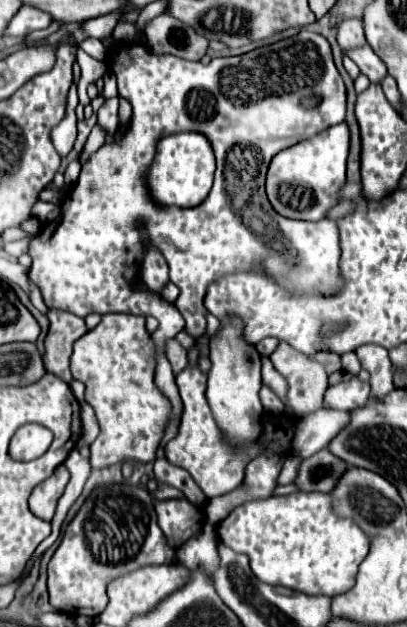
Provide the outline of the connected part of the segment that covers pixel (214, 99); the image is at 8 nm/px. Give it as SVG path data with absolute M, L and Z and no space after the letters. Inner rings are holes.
M300 31L294 39L284 39L284 41L278 41L274 45L268 45L264 49L254 49L250 53L244 53L244 55L238 55L238 57L216 57L212 59L208 65L202 65L202 63L194 63L194 61L186 61L186 59L178 59L174 55L148 55L148 49L144 45L124 45L124 47L118 47L116 51L112 51L108 55L110 59L110 69L116 73L116 79L118 79L118 93L120 97L128 99L132 103L132 123L130 123L130 129L126 133L126 137L120 141L120 143L104 144L104 147L100 147L88 161L88 165L82 169L80 173L80 179L78 183L74 185L74 189L70 191L70 197L64 201L64 207L62 207L62 217L60 221L56 223L58 227L54 229L52 237L48 239L42 239L42 233L30 241L30 249L28 249L28 255L32 257L32 267L28 271L28 277L32 283L36 283L40 287L40 293L42 293L42 299L46 303L46 307L54 307L54 309L64 309L64 311L70 311L78 317L86 317L88 313L130 313L130 315L152 315L160 321L158 329L152 333L152 339L154 339L154 345L156 345L156 385L160 387L162 393L166 393L166 397L172 401L172 407L174 407L174 413L172 413L172 419L166 427L166 435L162 439L162 447L178 433L176 429L176 415L180 413L182 409L182 401L180 401L180 393L178 393L178 387L176 387L176 381L174 381L174 373L172 373L172 367L170 367L170 361L166 359L166 351L164 351L164 345L170 337L176 337L184 325L186 325L186 333L190 333L192 337L202 337L206 333L206 307L204 307L204 297L206 297L206 291L208 291L208 285L212 285L214 281L218 281L220 277L224 275L230 275L230 273L240 273L242 269L248 271L252 265L260 265L266 273L270 273L270 277L274 277L274 281L278 285L282 285L290 295L310 295L310 293L322 293L322 295L336 295L338 289L342 289L344 281L342 281L342 275L340 275L340 269L338 269L338 261L340 261L340 235L338 235L338 225L334 219L322 219L318 223L310 223L310 221L294 221L294 219L286 219L282 215L278 215L268 197L266 197L266 191L264 191L264 179L266 179L266 171L268 171L268 165L270 165L270 159L280 153L282 149L286 147L292 147L296 143L300 143L302 139L308 139L308 137L314 137L316 133L332 127L332 125L338 125L344 121L344 115L346 115L346 87L344 87L344 81L332 61L332 51L330 51L330 43L318 35L318 33L312 33L312 31ZM182 131L198 131L202 133L210 145L212 145L212 151L214 151L214 157L216 157L216 173L214 173L214 185L208 193L208 197L198 205L198 207L190 207L190 209L182 209L182 207L162 207L158 203L154 203L154 199L150 197L150 189L148 189L148 169L152 165L152 159L156 155L156 145L162 137L168 137L168 135L174 135L174 133L182 133ZM136 219L144 219L146 221L146 231L148 231L148 237L150 241L162 251L162 255L166 257L168 265L170 265L170 281L176 283L176 287L180 289L180 295L178 295L178 309L168 303L166 299L162 299L160 295L156 293L140 293L140 291L134 291L130 287L130 278L135 276L130 271L137 271L140 269L140 261L144 258L144 248L142 247L142 235L138 233L136 229Z

